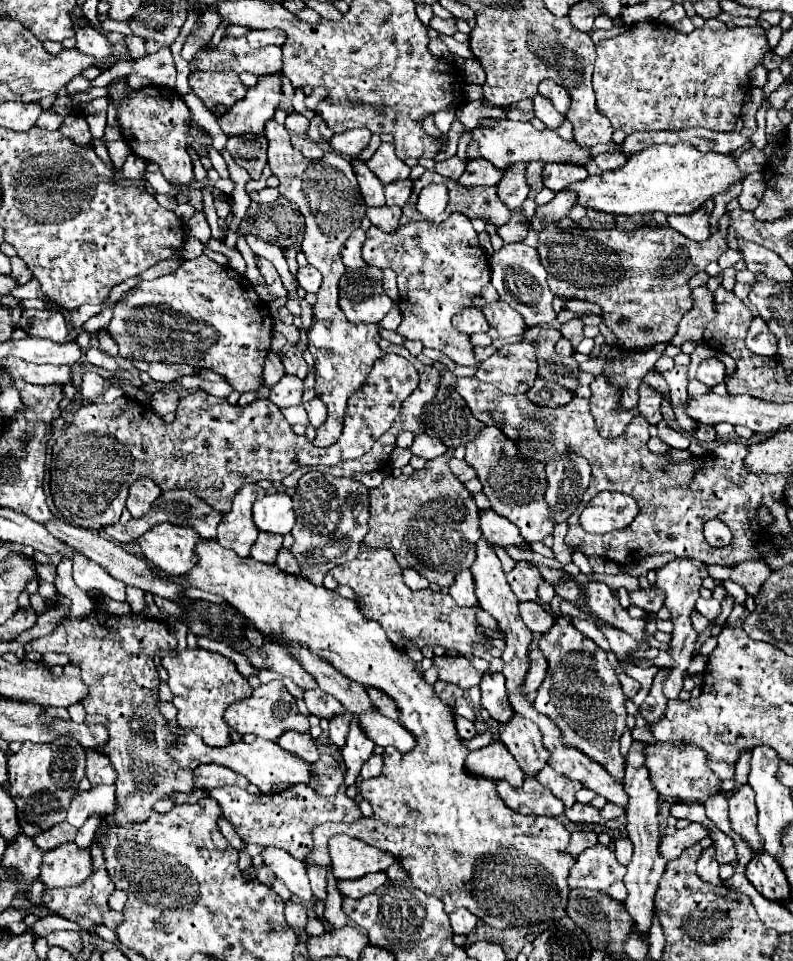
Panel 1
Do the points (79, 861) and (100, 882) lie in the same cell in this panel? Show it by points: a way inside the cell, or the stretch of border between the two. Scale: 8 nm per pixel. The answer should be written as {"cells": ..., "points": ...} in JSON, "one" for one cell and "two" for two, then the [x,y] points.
{"cells":"two","points":[[48,889],[77,887],[78,885],[81,885],[89,876],[91,876],[92,853],[90,849]]}

